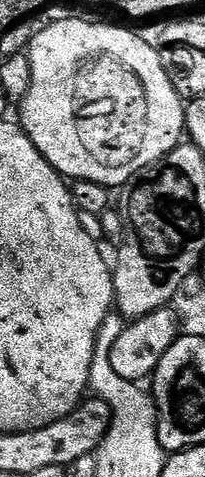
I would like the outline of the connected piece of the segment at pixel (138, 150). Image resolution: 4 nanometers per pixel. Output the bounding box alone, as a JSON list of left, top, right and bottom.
[20,18,186,188]

